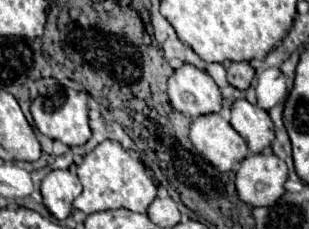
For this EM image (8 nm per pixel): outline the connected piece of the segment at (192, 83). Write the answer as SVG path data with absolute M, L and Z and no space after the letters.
M188 63L168 79L168 97L176 111L190 117L218 113L222 107L222 95L212 77Z

